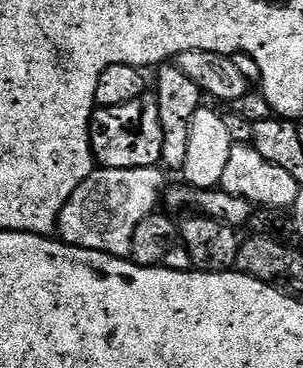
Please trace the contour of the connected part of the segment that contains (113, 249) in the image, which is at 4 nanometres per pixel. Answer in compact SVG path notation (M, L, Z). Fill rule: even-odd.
M135 167L134 169L102 169L94 168L87 179L75 187L71 199L63 207L63 211L57 220L56 236L68 245L83 247L91 251L106 253L112 257L128 258L133 252L133 240L135 239L135 227L147 219L147 215L158 212L163 201L163 194L167 188L166 174L157 167Z

